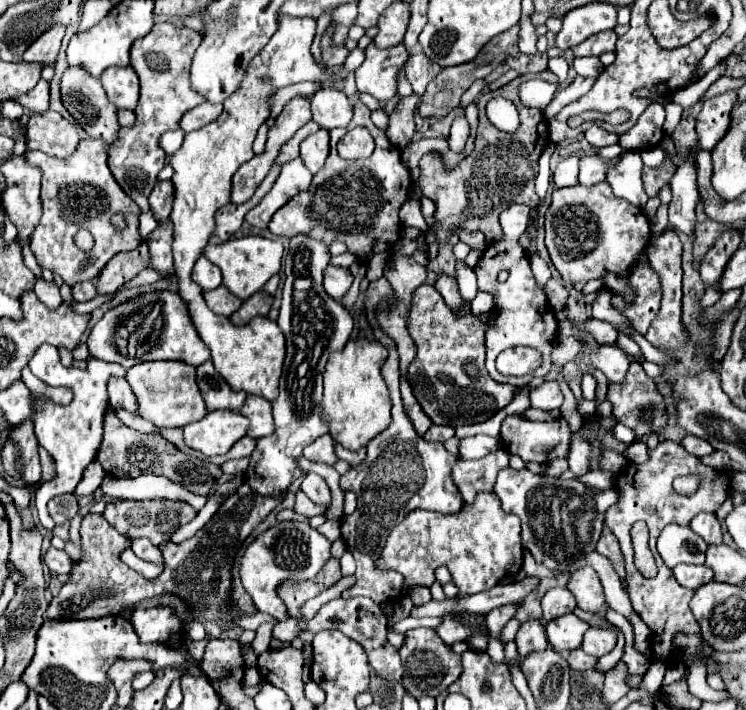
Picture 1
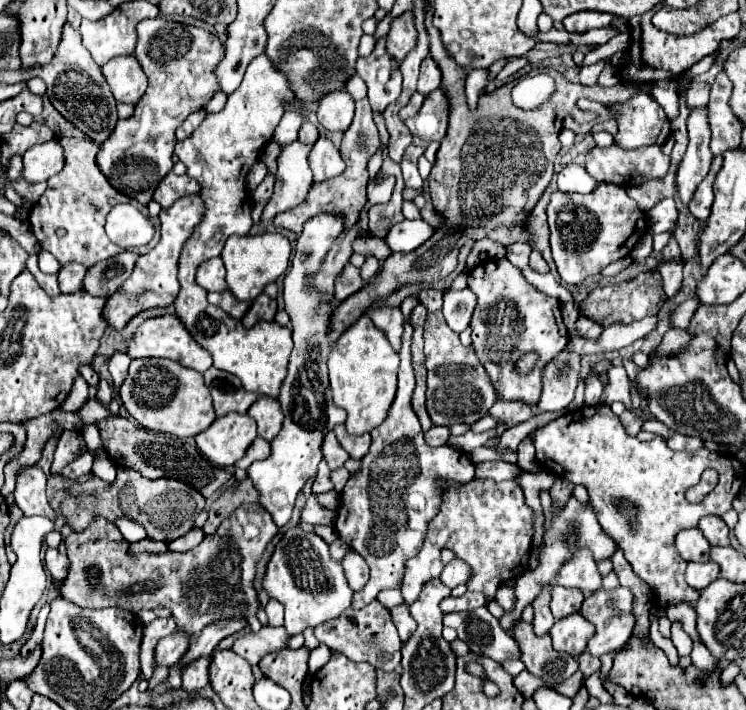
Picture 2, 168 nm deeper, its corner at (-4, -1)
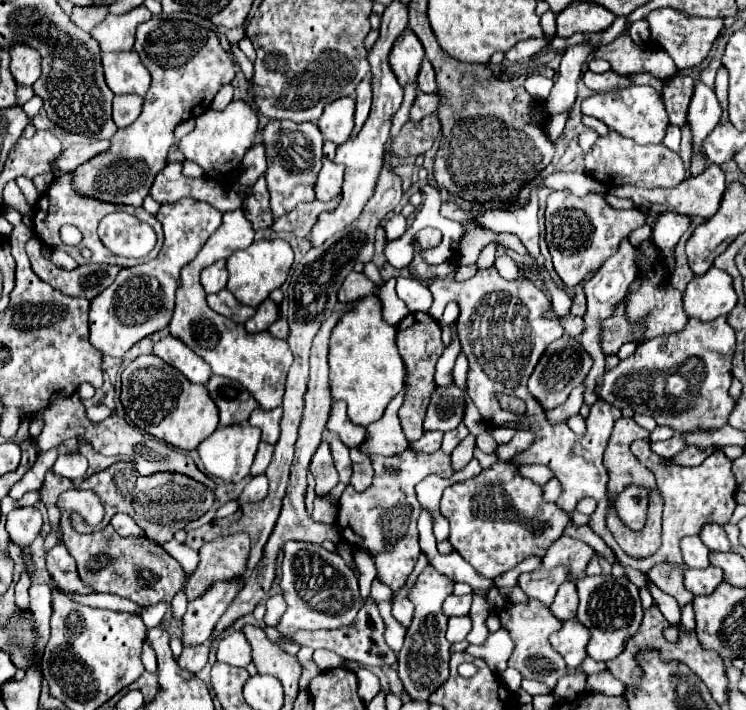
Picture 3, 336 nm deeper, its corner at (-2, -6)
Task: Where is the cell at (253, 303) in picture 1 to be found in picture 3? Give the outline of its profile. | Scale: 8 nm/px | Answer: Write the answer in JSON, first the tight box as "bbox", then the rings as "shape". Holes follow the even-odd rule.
{"bbox":[244,299,278,333],"shape":[[[266,299],[264,303],[260,303],[260,307],[256,309],[254,317],[250,317],[244,327],[248,333],[258,333],[258,331],[266,331],[274,321],[278,319],[278,305],[272,299]]]}

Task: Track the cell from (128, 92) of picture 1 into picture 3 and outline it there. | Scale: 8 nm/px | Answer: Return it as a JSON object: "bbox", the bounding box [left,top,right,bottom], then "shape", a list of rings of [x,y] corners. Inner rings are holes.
{"bbox":[102,51,150,97],"shape":[[[136,51],[104,53],[102,65],[106,83],[116,95],[126,95],[126,93],[136,93],[140,97],[146,95],[150,87],[150,73],[142,65]]]}

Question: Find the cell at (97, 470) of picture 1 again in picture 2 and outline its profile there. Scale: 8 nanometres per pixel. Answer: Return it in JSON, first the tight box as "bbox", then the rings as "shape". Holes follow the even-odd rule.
{"bbox":[82,424,102,458],"shape":[[[96,424],[84,426],[82,436],[84,436],[84,442],[86,442],[86,446],[88,446],[88,452],[96,458],[96,454],[98,454],[98,452],[100,452],[100,448],[102,448],[102,442],[100,442],[100,432],[98,432]]]}

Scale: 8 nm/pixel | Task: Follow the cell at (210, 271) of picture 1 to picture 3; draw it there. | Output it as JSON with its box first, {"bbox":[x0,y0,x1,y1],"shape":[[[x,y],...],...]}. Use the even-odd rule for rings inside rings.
{"bbox":[202,259,228,293],"shape":[[[224,259],[208,265],[202,271],[202,285],[204,285],[206,293],[222,291],[226,287],[226,279],[228,279],[228,271],[226,271],[226,261]]]}

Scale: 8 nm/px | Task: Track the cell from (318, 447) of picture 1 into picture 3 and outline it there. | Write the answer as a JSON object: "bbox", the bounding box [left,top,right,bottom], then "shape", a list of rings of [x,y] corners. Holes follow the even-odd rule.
{"bbox":[330,437,352,483],"shape":[[[332,437],[330,439],[330,449],[332,449],[334,465],[340,473],[340,481],[348,483],[350,475],[352,475],[352,461],[350,461],[350,455],[348,455],[348,447],[344,447],[344,443],[340,443],[340,439]]]}

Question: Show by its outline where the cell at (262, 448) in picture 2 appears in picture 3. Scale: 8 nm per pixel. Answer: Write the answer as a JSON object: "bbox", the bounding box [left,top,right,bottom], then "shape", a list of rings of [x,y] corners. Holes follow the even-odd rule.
{"bbox":[250,441,274,477],"shape":[[[262,441],[260,447],[258,447],[258,453],[256,453],[256,459],[254,459],[254,465],[252,465],[252,471],[250,471],[252,477],[262,475],[262,473],[266,471],[266,467],[268,467],[268,463],[270,463],[270,459],[272,459],[272,453],[274,453],[274,445],[268,445],[268,443]]]}

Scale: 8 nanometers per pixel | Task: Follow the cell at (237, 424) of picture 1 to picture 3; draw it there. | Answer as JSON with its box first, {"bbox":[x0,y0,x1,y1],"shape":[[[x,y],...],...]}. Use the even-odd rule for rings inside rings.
{"bbox":[198,423,260,483],"shape":[[[248,423],[218,427],[208,439],[204,439],[198,447],[198,455],[206,467],[208,475],[220,477],[230,483],[238,483],[250,475],[250,467],[256,455],[256,447],[260,443],[260,431]]]}

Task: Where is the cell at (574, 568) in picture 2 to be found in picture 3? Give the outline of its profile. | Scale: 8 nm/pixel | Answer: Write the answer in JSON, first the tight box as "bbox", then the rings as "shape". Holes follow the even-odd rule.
{"bbox":[542,535,594,579],"shape":[[[562,535],[560,539],[556,539],[548,547],[548,551],[542,559],[542,565],[546,569],[552,569],[556,565],[564,565],[570,571],[570,579],[578,579],[584,575],[586,565],[592,555],[594,555],[592,547],[588,547],[584,541]]]}

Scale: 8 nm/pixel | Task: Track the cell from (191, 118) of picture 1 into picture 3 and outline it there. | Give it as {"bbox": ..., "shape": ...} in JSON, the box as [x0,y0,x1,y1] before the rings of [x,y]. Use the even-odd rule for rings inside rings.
{"bbox":[212,85,232,109],"shape":[[[224,85],[212,101],[212,109],[224,109],[232,101],[232,85]]]}

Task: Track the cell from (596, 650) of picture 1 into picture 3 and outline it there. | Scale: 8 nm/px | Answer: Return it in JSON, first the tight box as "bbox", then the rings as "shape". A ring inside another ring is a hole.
{"bbox":[576,575,644,661],"shape":[[[596,575],[596,577],[580,577],[576,581],[580,593],[580,605],[576,619],[592,633],[588,643],[588,655],[596,661],[610,661],[624,649],[624,643],[638,631],[644,609],[638,597],[638,587],[614,575]]]}

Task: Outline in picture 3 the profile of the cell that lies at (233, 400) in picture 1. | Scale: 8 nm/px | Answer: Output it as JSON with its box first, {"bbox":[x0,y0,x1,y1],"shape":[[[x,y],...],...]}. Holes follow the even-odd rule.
{"bbox":[206,375,258,425],"shape":[[[212,375],[206,389],[220,409],[220,425],[244,423],[244,421],[248,421],[250,413],[254,409],[258,409],[256,399],[238,381],[232,381],[232,379],[226,379],[220,375]]]}

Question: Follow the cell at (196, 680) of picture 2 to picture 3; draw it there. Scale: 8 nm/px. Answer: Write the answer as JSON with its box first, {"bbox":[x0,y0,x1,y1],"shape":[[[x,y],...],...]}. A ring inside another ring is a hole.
{"bbox":[178,643,210,673],"shape":[[[202,643],[196,647],[184,647],[178,657],[178,665],[188,669],[190,673],[198,673],[208,661],[208,651],[210,651],[208,643]]]}

